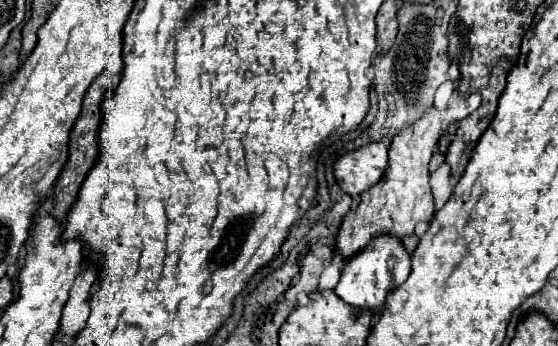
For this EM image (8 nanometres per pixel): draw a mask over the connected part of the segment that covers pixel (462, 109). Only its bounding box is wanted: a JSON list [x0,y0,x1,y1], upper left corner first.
[335,91,481,261]

